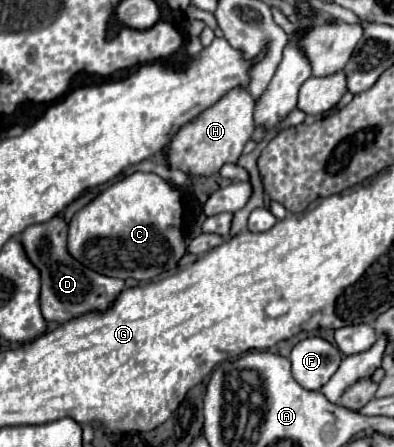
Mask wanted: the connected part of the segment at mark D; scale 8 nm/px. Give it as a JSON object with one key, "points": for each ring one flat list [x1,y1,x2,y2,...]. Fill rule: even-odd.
{"points":[[59,217,27,227,21,233,21,243,27,257,41,273,41,309,47,321,65,323,91,311,107,311,125,289,125,283,121,279,93,273,67,253,67,223]]}

